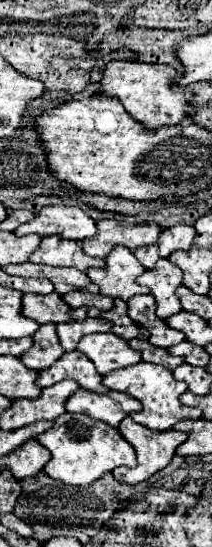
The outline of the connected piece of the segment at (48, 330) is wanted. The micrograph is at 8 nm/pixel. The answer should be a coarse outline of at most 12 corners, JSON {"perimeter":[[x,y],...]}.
{"perimeter":[[41,325],[21,361],[35,371],[51,367],[63,347],[55,325]]}

